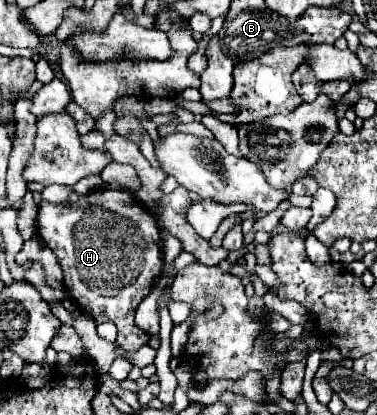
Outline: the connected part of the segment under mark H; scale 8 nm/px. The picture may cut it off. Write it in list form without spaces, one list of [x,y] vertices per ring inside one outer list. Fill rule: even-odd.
[[[100,189],[82,195],[76,203],[60,205],[44,201],[38,211],[36,231],[56,253],[64,269],[64,287],[96,323],[112,321],[118,327],[116,343],[124,351],[138,351],[150,339],[146,331],[134,325],[134,313],[150,295],[164,267],[158,229],[154,217],[130,191]]]

